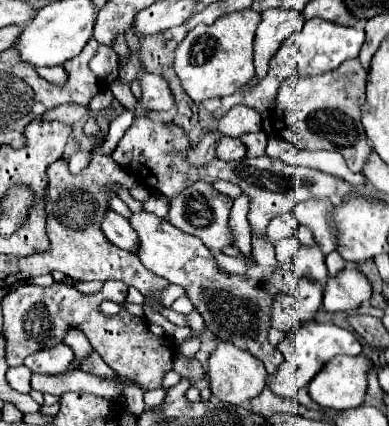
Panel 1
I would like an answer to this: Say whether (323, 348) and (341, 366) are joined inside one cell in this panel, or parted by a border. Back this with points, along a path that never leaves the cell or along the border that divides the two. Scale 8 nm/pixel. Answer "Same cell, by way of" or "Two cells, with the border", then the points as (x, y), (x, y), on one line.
Two cells, with the border (308, 388), (310, 381), (334, 357), (359, 357), (363, 354)

